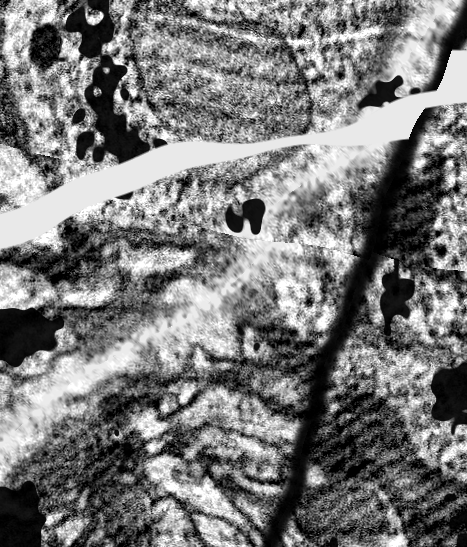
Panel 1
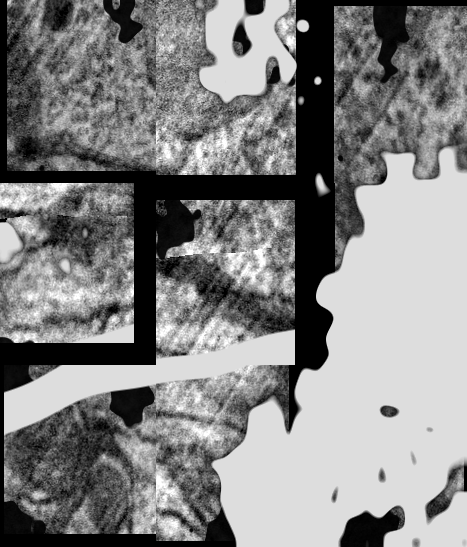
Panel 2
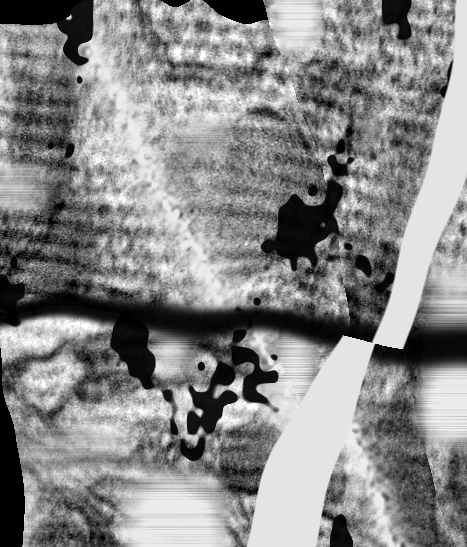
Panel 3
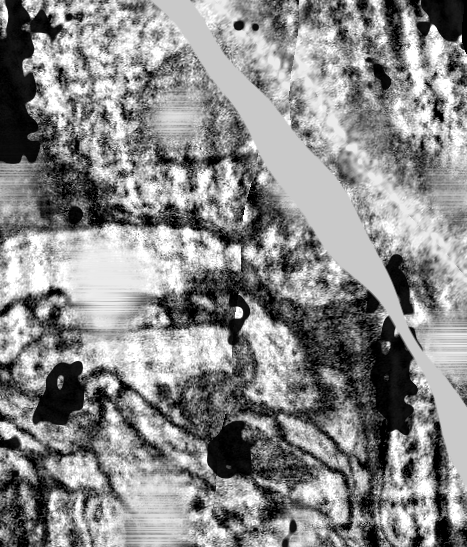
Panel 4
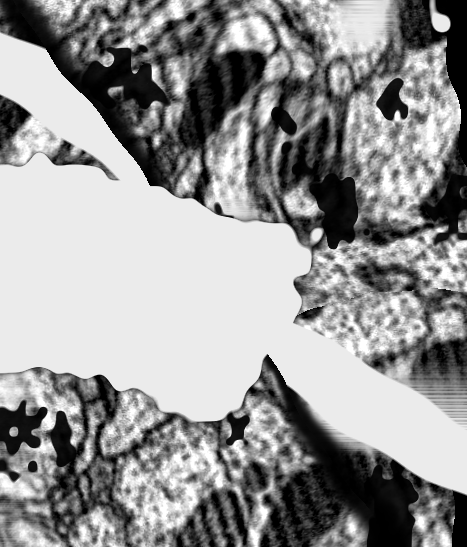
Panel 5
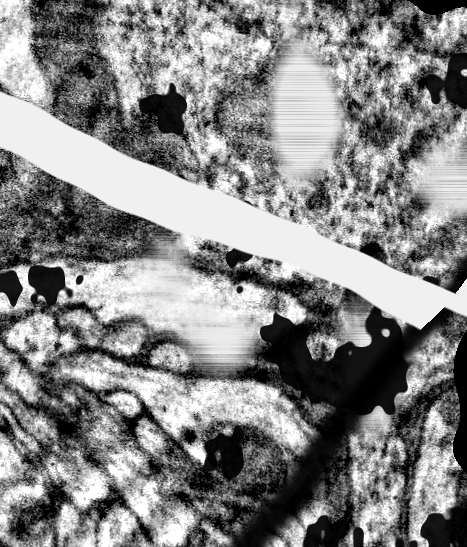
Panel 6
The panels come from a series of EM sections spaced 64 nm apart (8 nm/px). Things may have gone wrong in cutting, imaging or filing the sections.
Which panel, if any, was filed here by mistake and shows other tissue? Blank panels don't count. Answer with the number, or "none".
5

